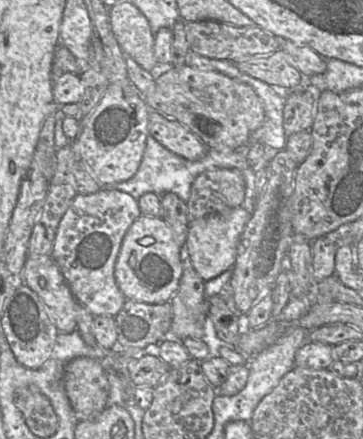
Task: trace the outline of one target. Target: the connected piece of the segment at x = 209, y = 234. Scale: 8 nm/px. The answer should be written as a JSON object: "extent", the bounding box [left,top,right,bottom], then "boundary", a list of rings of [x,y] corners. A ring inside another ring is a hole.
{"extent":[185,206,249,281],"boundary":[[[239,206],[228,215],[209,215],[189,223],[185,253],[203,281],[216,278],[234,266],[237,245],[249,217],[249,213]]]}

